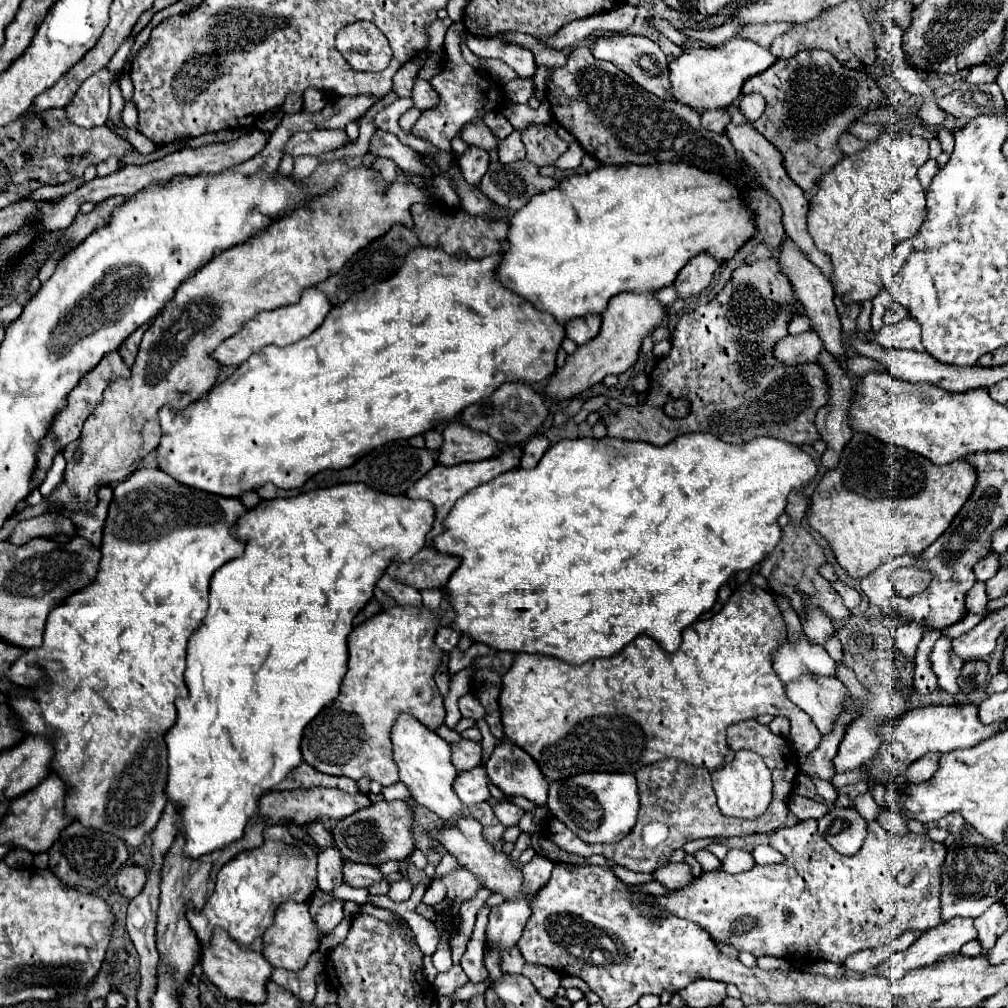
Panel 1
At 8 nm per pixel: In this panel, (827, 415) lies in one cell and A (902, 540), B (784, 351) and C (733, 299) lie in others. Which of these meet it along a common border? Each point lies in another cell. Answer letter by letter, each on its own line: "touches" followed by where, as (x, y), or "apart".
A: touches (841, 453)
B: touches (818, 355)
C: touches (827, 400)

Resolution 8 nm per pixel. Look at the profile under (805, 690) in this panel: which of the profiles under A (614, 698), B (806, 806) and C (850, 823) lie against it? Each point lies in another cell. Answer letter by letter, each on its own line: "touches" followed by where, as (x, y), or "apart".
A: touches (801, 710)
B: apart
C: apart

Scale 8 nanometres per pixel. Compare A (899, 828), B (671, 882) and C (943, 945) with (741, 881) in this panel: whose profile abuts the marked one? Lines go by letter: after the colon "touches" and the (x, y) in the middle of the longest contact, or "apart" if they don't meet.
A: touches (890, 833)
B: touches (684, 885)
C: touches (931, 928)

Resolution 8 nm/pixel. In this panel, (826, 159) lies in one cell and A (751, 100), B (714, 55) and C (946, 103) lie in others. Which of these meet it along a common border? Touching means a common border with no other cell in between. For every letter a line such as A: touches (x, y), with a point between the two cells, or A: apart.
A: touches (765, 103)
B: touches (756, 75)
C: apart

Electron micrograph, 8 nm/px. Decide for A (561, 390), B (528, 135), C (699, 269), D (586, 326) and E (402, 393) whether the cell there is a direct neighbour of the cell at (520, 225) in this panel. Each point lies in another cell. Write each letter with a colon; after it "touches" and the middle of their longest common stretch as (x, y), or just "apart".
A: touches (622, 293)
B: apart
C: touches (694, 257)
D: touches (583, 315)
E: touches (524, 297)

